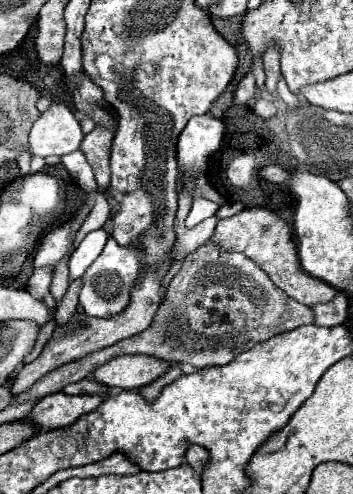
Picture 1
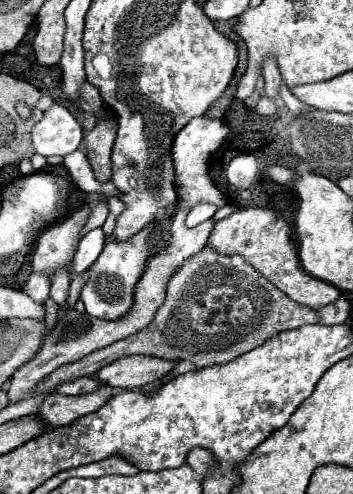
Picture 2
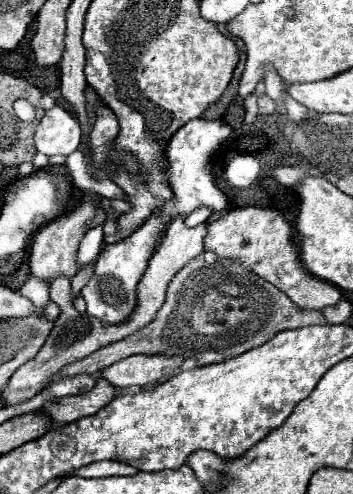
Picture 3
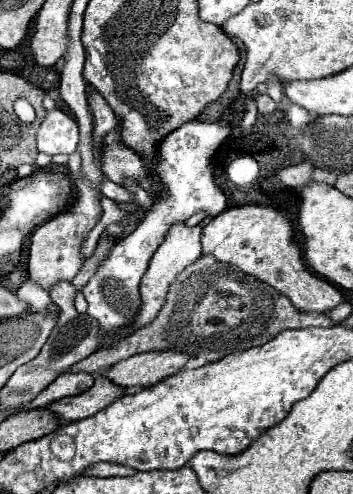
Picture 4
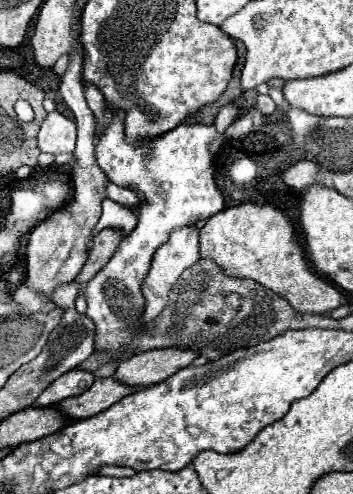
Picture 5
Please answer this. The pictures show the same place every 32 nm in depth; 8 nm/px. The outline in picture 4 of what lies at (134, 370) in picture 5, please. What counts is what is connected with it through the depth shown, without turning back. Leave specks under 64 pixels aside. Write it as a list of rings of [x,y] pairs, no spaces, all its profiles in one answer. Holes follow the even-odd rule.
[[[178,352],[136,354],[114,364],[106,372],[106,378],[122,388],[132,388],[132,386],[148,388],[180,372],[188,358],[190,356],[180,356]]]

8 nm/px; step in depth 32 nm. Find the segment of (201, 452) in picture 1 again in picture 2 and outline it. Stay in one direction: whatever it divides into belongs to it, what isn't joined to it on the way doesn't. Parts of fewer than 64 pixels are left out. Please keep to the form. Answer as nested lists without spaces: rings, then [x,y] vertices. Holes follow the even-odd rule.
[[[192,448],[190,452],[188,452],[188,456],[186,456],[186,462],[190,464],[190,468],[196,472],[196,474],[202,474],[202,476],[206,476],[212,468],[214,468],[214,458],[212,458],[212,454],[208,452],[208,450],[204,450],[204,448]]]

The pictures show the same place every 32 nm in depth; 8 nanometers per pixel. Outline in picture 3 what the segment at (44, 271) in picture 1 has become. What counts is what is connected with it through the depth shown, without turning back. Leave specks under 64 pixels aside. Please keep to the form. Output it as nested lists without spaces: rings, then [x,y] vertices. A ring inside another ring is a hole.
[[[30,276],[28,282],[20,288],[20,294],[26,296],[26,298],[30,298],[40,310],[44,310],[44,306],[46,306],[48,300],[50,300],[50,296],[48,296],[48,286],[50,286],[50,284],[46,284],[44,280]]]

